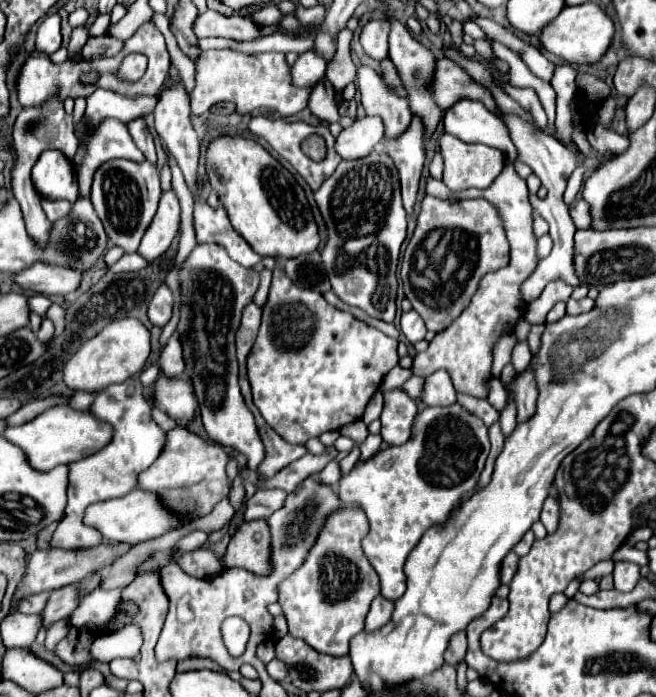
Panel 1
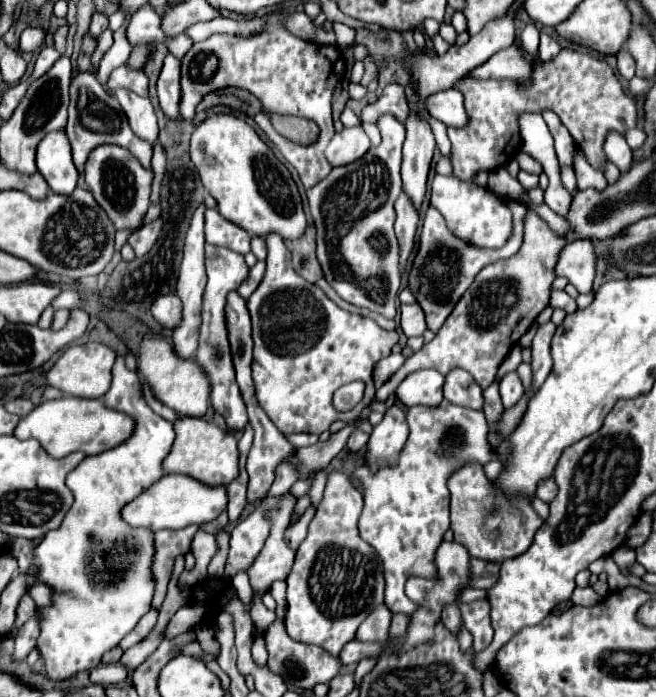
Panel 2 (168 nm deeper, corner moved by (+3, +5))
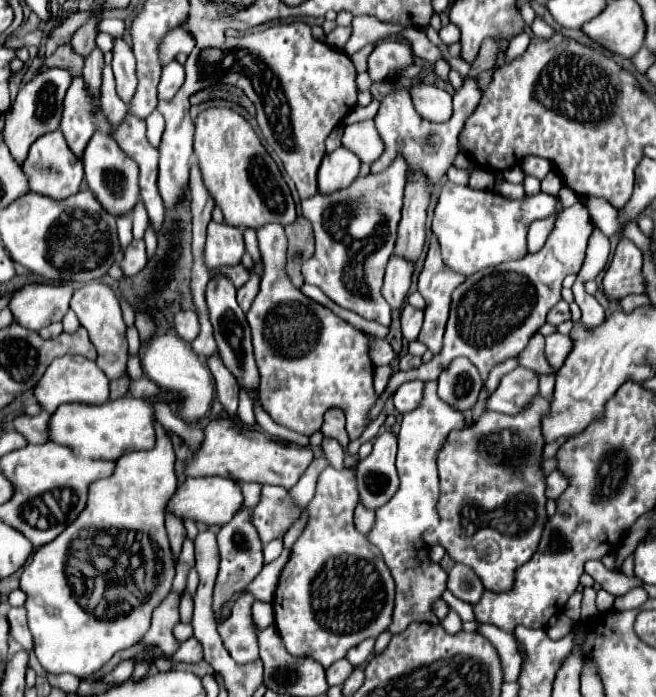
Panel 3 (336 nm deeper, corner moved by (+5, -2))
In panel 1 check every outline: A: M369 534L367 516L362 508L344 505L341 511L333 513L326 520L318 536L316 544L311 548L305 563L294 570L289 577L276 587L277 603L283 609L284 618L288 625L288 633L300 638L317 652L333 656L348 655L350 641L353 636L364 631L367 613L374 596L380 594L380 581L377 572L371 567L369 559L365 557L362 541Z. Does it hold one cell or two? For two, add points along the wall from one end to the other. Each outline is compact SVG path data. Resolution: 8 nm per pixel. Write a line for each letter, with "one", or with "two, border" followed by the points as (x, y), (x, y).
A: one

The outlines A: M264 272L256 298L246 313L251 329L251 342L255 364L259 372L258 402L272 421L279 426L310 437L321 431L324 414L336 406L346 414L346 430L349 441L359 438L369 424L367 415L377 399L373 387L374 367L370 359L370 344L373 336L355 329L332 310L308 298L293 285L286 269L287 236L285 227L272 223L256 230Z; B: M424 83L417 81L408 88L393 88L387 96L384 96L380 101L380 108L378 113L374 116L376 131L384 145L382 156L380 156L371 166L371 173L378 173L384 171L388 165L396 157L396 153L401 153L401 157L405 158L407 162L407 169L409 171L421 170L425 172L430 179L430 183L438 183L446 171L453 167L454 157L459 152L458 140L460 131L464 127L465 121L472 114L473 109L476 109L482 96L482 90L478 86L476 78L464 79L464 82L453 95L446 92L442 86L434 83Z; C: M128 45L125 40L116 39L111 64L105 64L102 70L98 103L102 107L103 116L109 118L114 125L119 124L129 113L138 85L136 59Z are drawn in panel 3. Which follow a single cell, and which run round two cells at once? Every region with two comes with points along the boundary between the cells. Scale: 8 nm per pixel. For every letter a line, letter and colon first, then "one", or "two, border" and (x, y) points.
A: one
B: two, border (409, 89), (413, 108), (422, 117), (437, 122), (444, 122), (451, 116), (453, 95)
C: two, border (111, 64), (115, 92), (128, 107)

